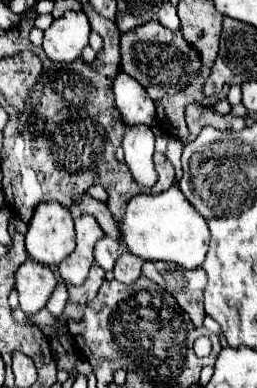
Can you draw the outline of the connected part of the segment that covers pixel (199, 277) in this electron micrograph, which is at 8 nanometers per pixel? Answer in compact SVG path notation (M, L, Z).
M147 261L143 265L143 275L171 293L195 325L203 325L203 289L207 283L207 273L201 267L187 271L167 261Z

